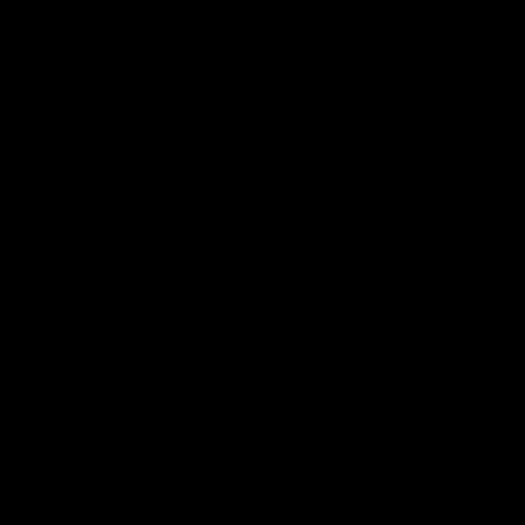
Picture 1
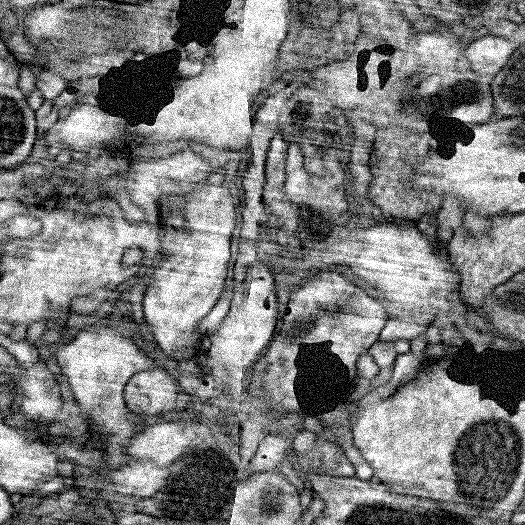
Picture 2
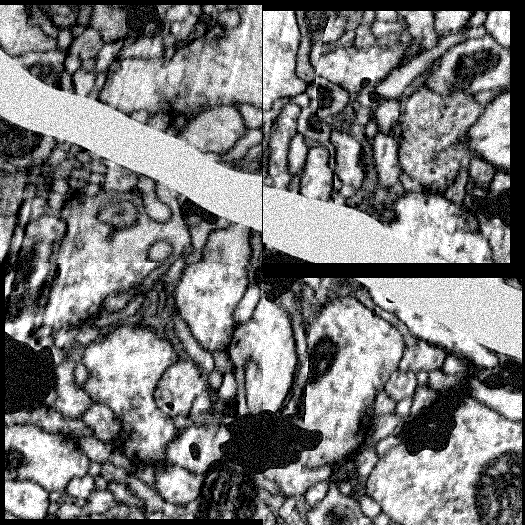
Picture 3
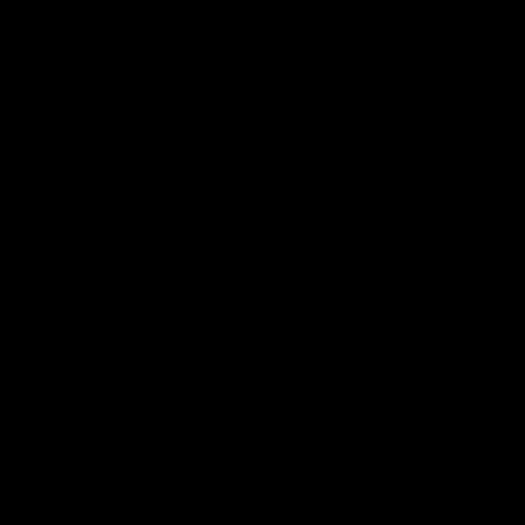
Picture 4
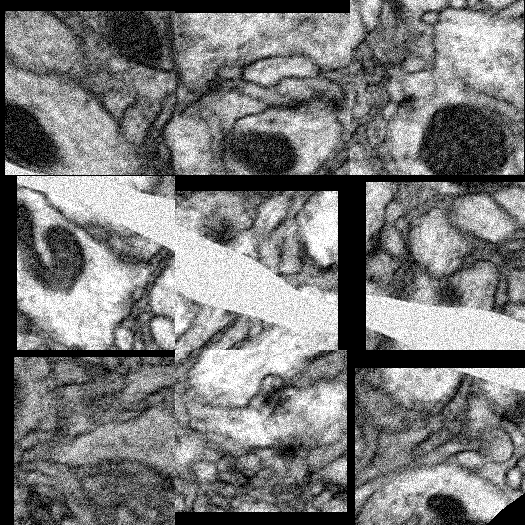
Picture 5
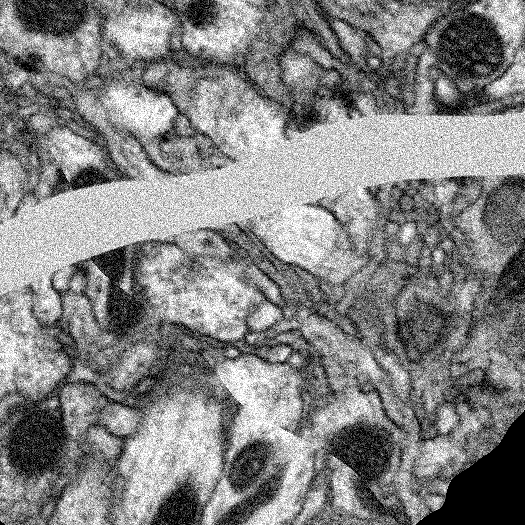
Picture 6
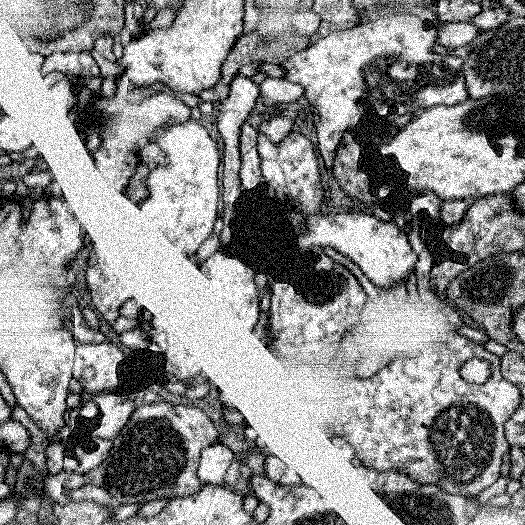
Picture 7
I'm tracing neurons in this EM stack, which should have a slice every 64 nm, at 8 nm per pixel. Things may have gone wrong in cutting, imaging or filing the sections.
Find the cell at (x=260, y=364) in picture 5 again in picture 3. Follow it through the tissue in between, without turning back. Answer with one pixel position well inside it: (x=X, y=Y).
(x=208, y=293)

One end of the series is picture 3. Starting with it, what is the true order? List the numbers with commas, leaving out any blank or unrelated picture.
3, 2, 7, 5, 6

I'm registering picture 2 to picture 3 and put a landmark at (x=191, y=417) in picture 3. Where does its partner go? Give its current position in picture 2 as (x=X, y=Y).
(x=162, y=415)

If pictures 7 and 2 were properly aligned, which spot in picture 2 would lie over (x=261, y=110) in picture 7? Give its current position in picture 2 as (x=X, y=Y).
(x=295, y=121)

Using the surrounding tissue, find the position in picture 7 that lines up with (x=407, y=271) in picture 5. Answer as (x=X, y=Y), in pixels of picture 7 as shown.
(x=106, y=330)

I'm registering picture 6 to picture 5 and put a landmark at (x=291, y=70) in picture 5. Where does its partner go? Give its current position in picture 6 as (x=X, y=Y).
(x=46, y=285)

